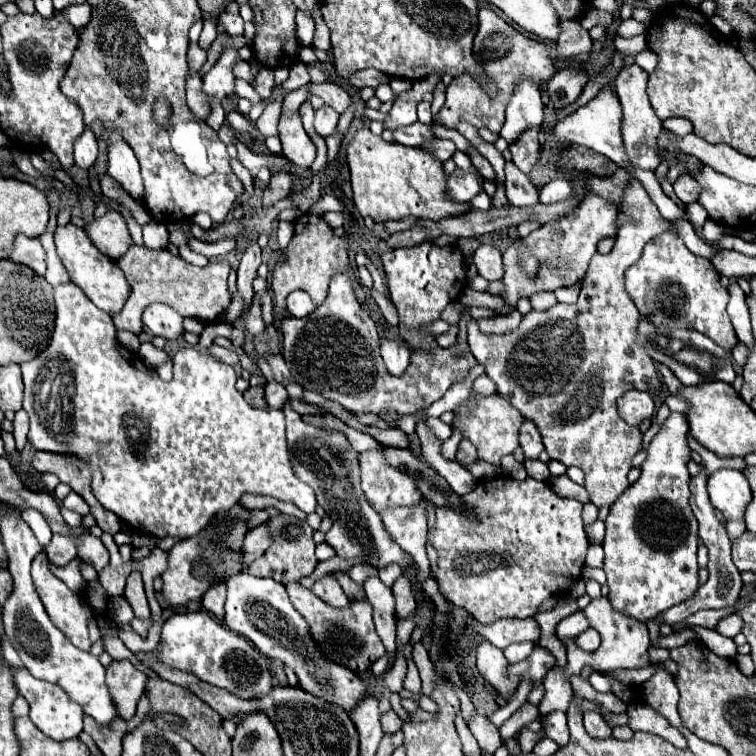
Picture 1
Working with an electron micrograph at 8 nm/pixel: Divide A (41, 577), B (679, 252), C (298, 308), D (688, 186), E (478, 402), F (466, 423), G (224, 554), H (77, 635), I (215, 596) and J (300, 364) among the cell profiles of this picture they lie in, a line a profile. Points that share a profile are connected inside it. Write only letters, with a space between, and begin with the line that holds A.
A H
B
C
D
E F
G
I
J

